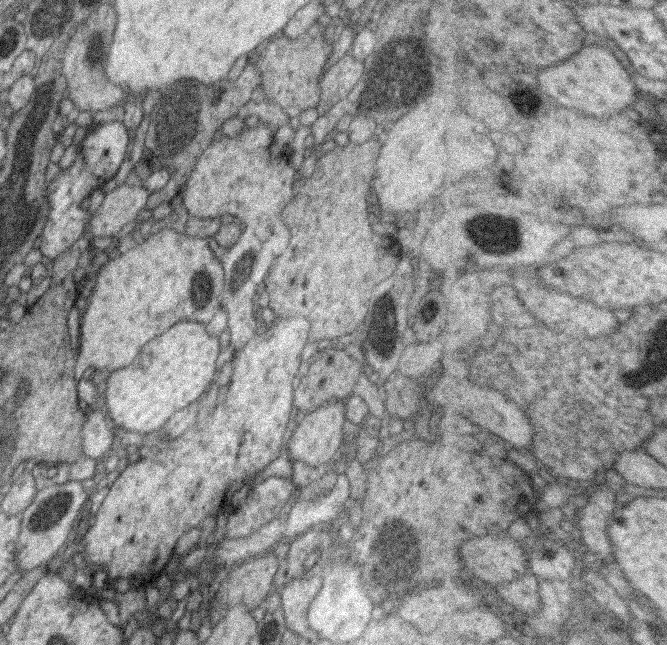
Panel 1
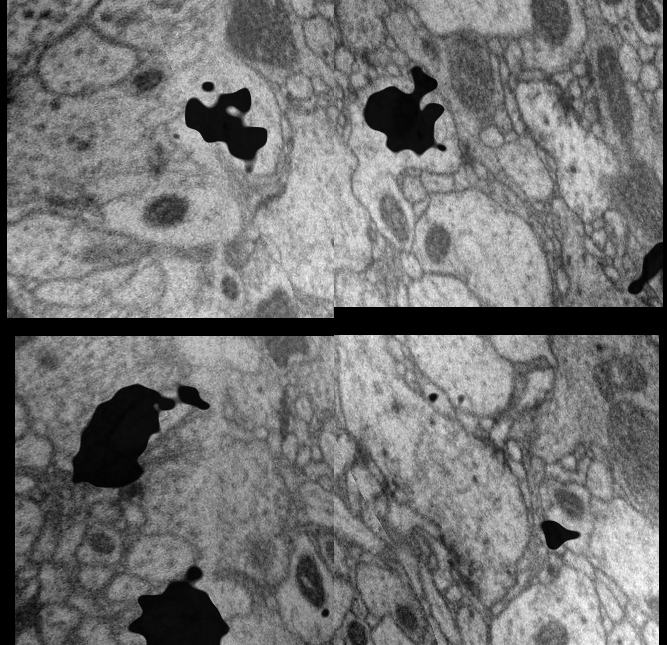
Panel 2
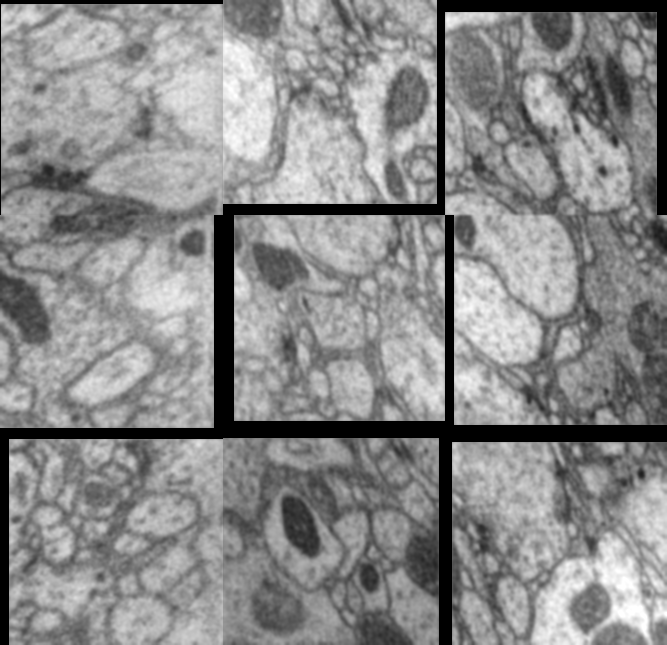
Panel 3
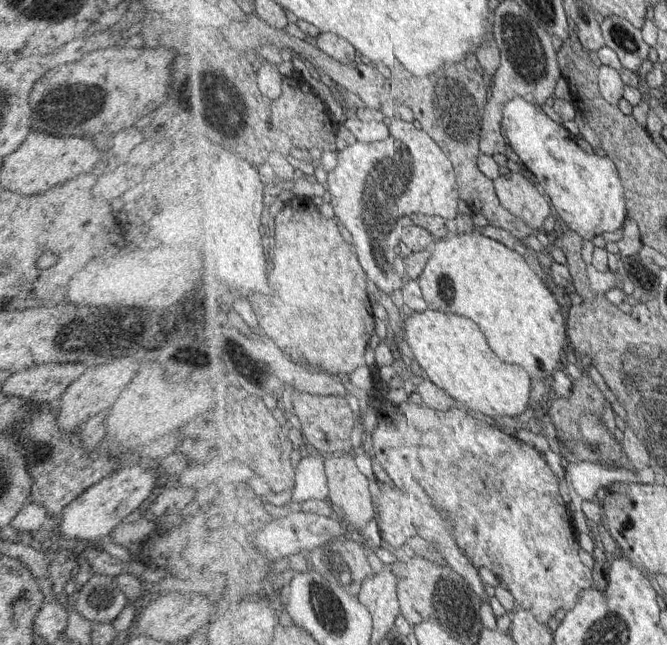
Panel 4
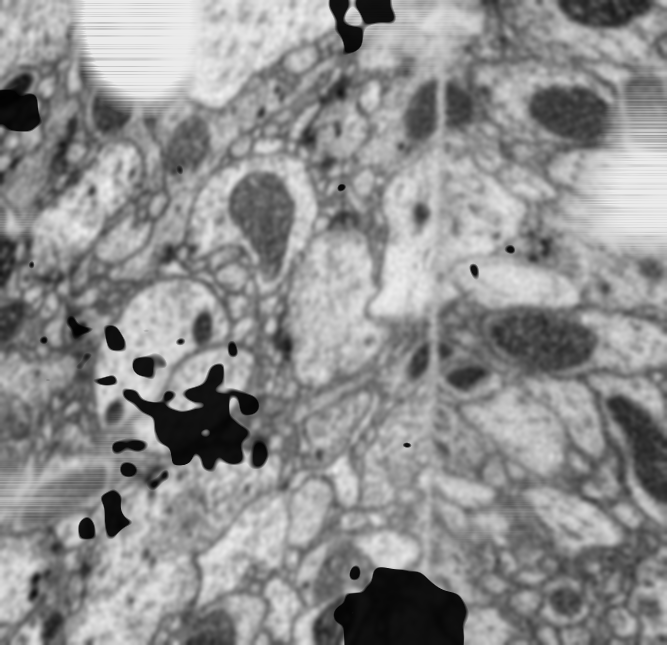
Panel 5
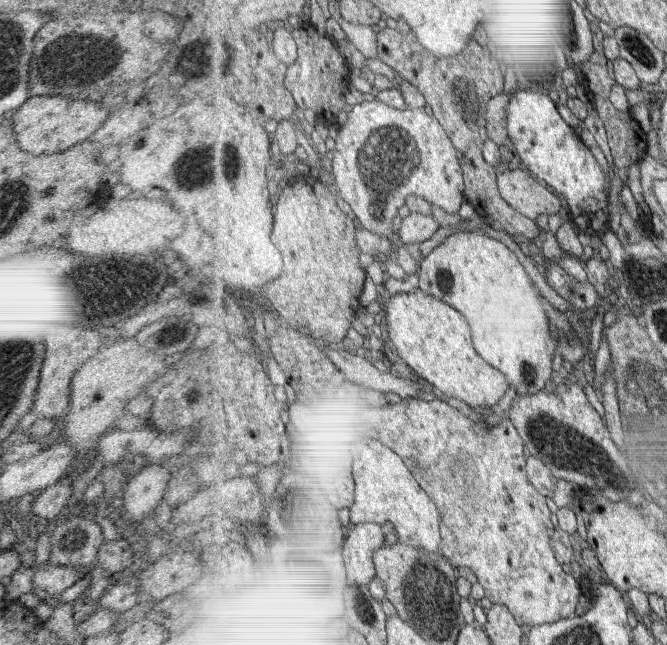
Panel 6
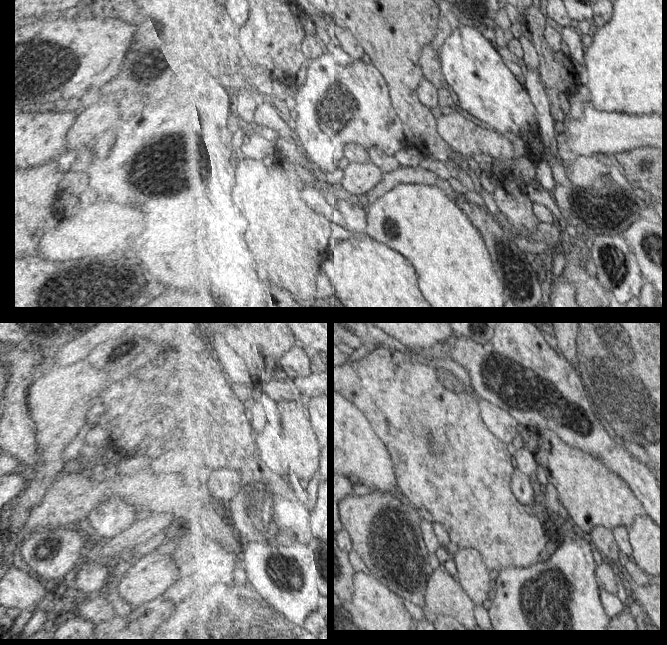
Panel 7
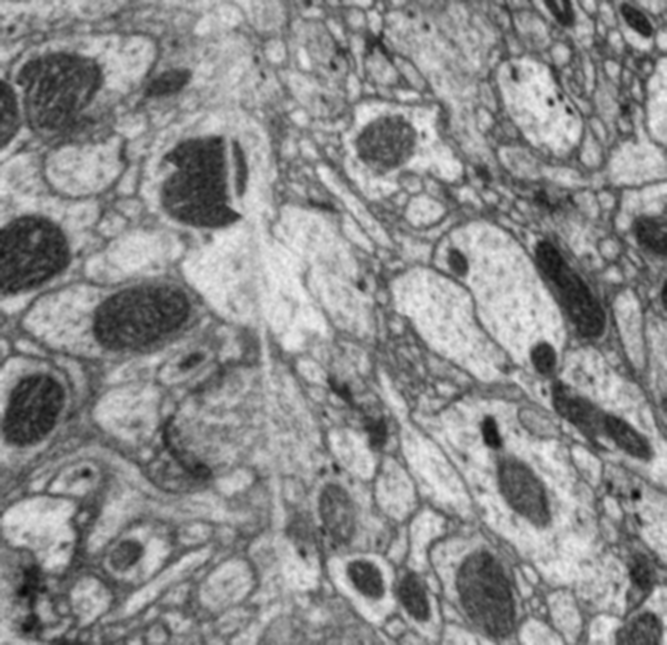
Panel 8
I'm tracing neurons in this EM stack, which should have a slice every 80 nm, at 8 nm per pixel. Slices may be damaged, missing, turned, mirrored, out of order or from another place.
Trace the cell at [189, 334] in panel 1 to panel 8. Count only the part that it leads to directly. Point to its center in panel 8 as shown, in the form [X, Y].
[434, 311]

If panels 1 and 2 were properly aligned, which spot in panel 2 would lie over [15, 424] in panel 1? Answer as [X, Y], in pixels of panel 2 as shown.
[615, 420]

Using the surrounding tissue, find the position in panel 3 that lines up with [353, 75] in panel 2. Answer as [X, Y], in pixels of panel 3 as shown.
[363, 58]

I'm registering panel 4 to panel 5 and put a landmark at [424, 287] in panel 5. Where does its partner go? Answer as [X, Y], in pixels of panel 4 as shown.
[219, 276]

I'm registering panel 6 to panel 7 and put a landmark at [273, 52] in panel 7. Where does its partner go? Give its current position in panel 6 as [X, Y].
[313, 94]

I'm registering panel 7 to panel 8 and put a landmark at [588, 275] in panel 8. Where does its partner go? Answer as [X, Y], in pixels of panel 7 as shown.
[519, 243]

